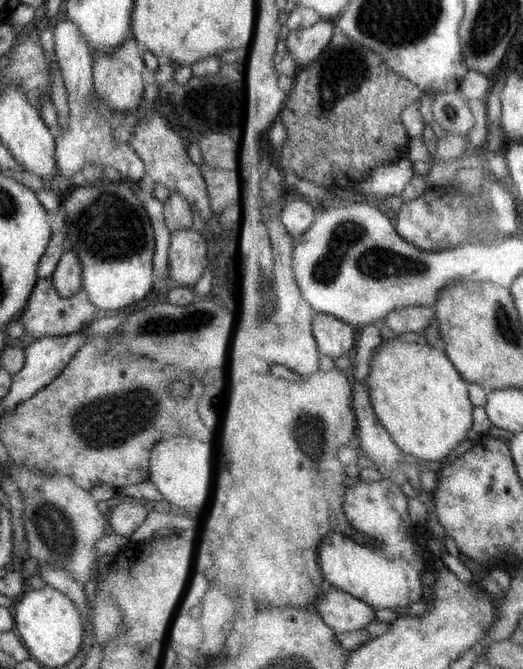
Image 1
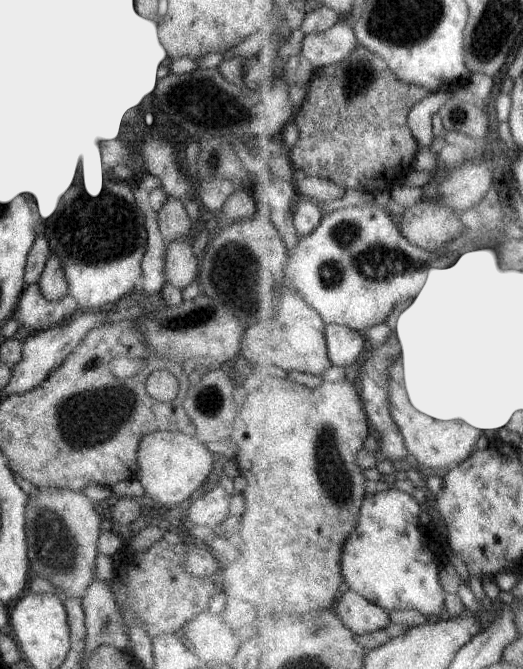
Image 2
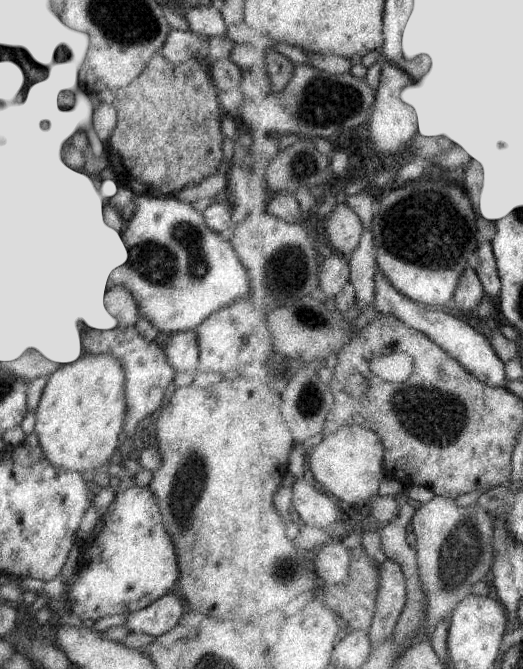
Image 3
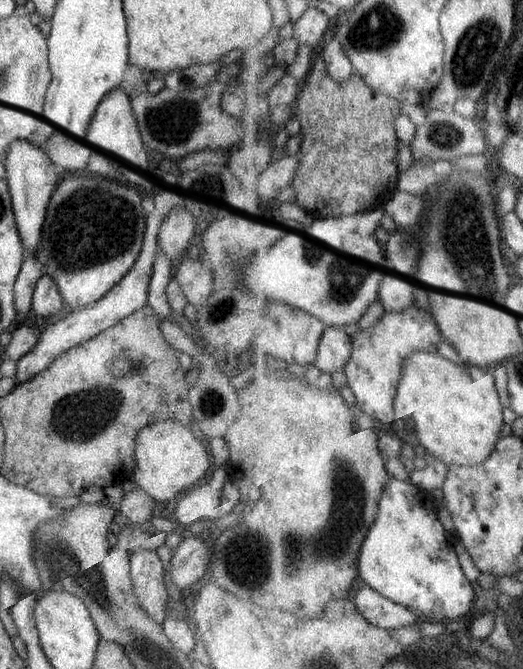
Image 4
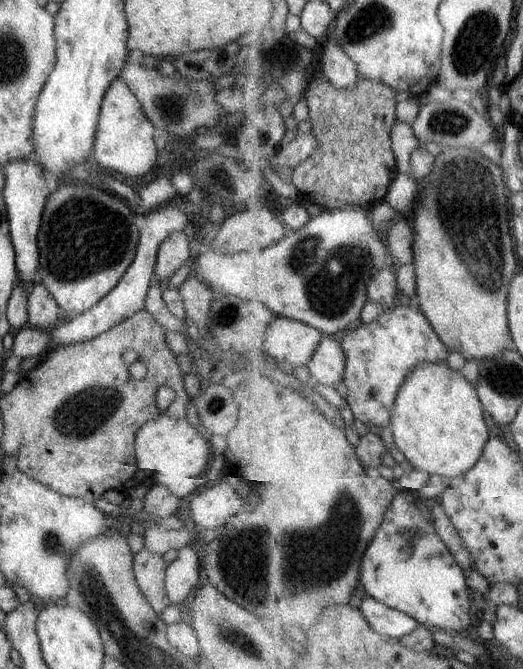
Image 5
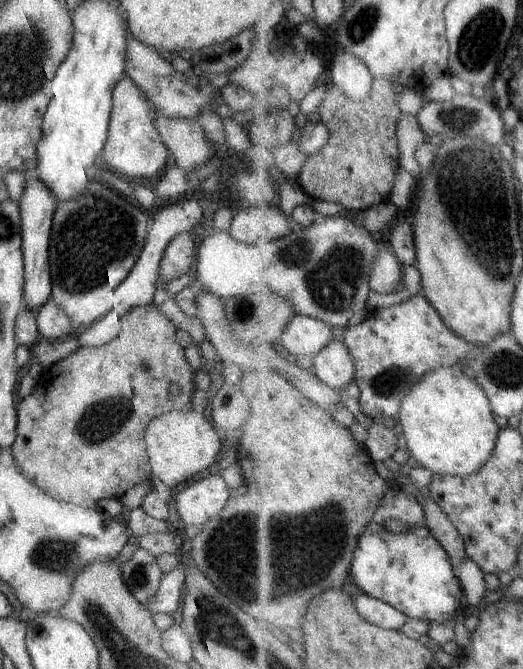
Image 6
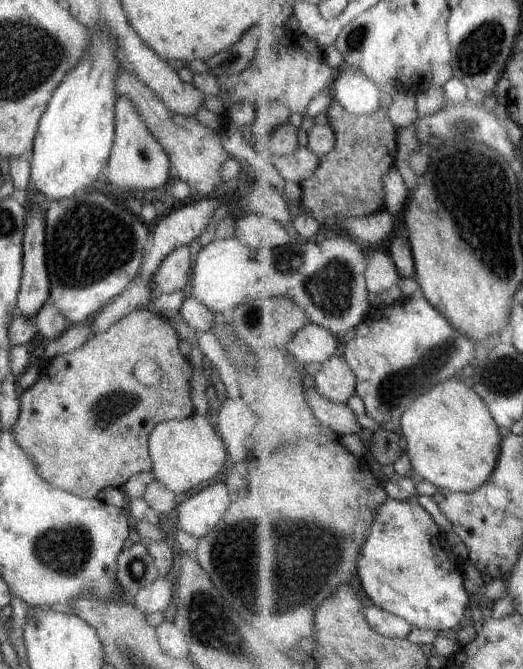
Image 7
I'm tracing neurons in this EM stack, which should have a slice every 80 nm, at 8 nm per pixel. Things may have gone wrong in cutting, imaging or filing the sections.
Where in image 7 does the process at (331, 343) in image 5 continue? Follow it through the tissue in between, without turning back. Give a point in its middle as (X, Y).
(336, 380)

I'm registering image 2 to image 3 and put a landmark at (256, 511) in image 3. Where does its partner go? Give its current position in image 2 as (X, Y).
(266, 511)

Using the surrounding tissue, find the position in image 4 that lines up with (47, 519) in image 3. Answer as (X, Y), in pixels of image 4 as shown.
(486, 511)

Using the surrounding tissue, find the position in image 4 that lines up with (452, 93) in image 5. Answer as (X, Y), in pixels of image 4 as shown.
(449, 108)

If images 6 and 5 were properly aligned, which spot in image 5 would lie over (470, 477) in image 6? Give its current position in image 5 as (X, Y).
(462, 483)

